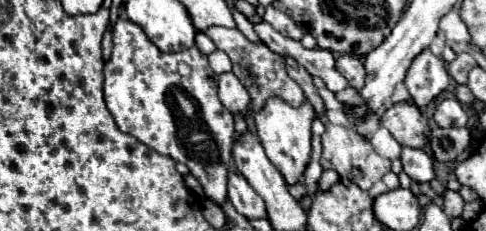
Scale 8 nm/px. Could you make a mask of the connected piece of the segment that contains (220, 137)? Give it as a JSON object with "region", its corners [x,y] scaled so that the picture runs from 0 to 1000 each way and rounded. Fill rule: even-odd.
{"region":[[[263,82],[239,91],[230,186],[230,247],[214,281],[214,429],[247,567],[276,584],[362,706],[379,706],[416,792],[428,861],[457,887],[477,697],[481,506],[449,429],[449,325],[432,299],[428,247],[403,203],[370,229],[333,229]],[[366,273],[383,273],[395,316],[374,333]]]}

